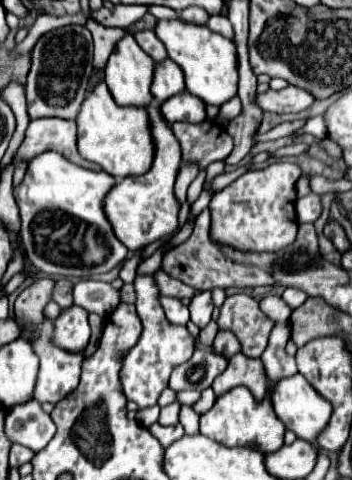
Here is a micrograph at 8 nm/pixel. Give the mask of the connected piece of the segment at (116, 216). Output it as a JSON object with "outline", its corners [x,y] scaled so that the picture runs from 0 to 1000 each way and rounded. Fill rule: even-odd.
{"outline":[[[432,215],[420,219],[420,248],[426,248],[426,273],[438,294],[438,335],[432,348],[392,369],[352,369],[335,377],[307,406],[295,410],[295,444],[301,456],[318,469],[324,490],[369,519],[392,523],[398,515],[415,515],[460,494],[494,490],[506,477],[506,419],[494,410],[494,377],[511,352],[511,302],[500,298],[500,285],[489,281],[489,269],[460,248],[455,227]]]}

